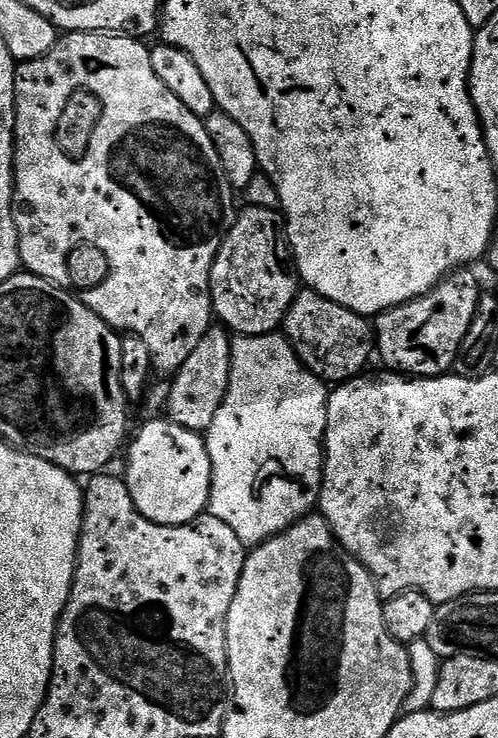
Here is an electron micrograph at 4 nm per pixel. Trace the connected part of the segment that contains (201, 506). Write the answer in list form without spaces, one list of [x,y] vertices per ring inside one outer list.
[[[167,418],[148,420],[137,432],[135,429],[130,440],[130,448],[131,444],[126,483],[130,490],[130,498],[142,515],[150,518],[150,522],[155,524],[169,524],[170,526],[188,524],[198,519],[199,516],[205,515],[212,485],[212,467],[210,466],[208,442],[201,433],[186,430],[184,426],[178,426],[173,420]]]

